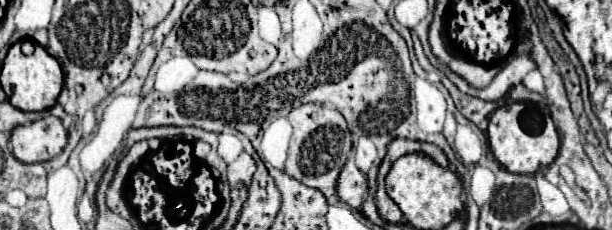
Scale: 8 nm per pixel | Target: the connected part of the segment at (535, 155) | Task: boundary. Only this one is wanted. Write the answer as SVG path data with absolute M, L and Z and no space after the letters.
M511 103L499 107L489 117L487 141L493 157L511 173L533 175L553 163L559 151L559 133L551 115L543 113L535 103Z

